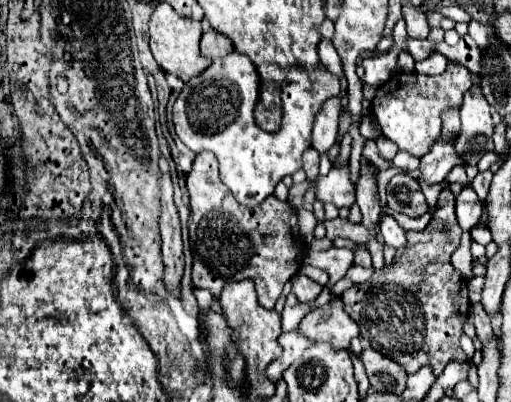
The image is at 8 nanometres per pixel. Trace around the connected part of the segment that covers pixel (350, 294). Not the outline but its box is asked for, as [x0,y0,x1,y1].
[342,189,470,375]

